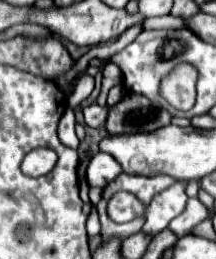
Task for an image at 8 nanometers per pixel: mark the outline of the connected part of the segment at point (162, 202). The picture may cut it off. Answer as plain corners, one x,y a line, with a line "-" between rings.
177,181
171,187
167,187
165,191
157,193
151,203
145,209
145,227
143,231
147,235
151,233
159,233
167,227
167,223
171,219
175,219
177,215
183,213
185,205
187,205
187,193
185,193
187,183

